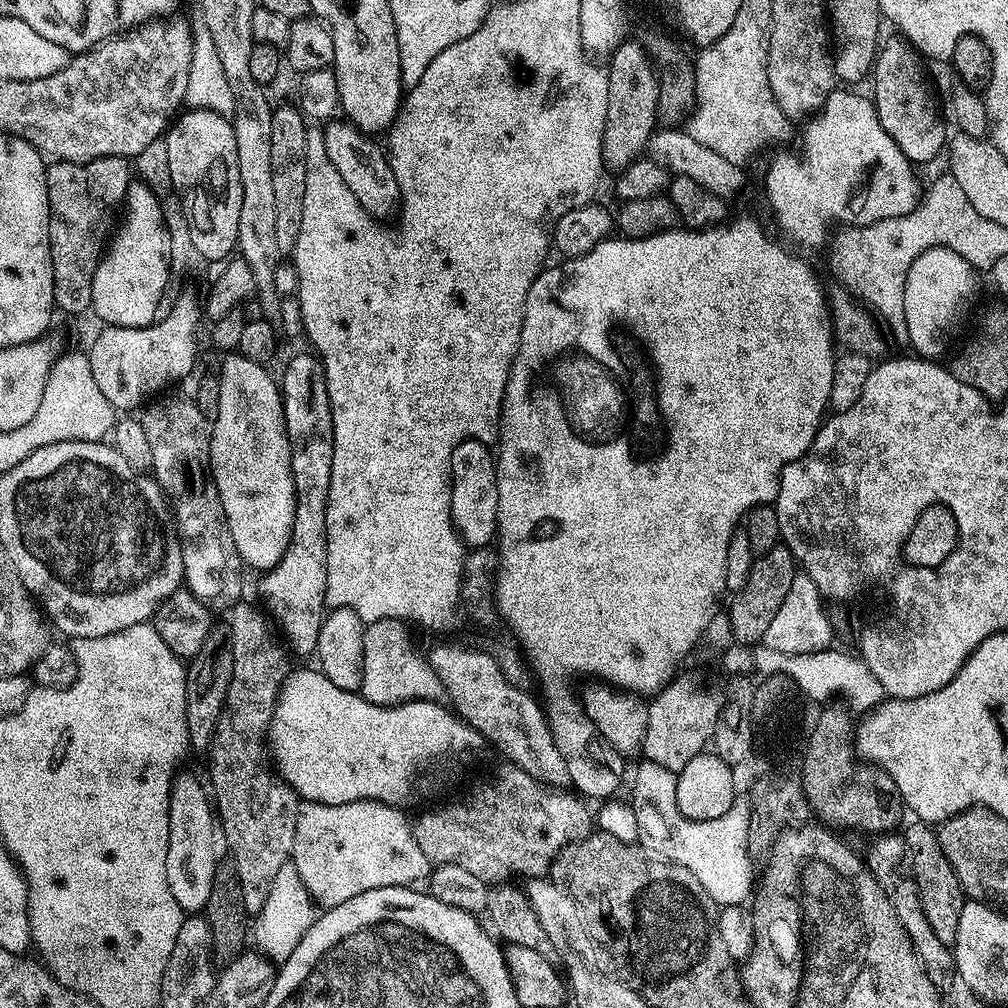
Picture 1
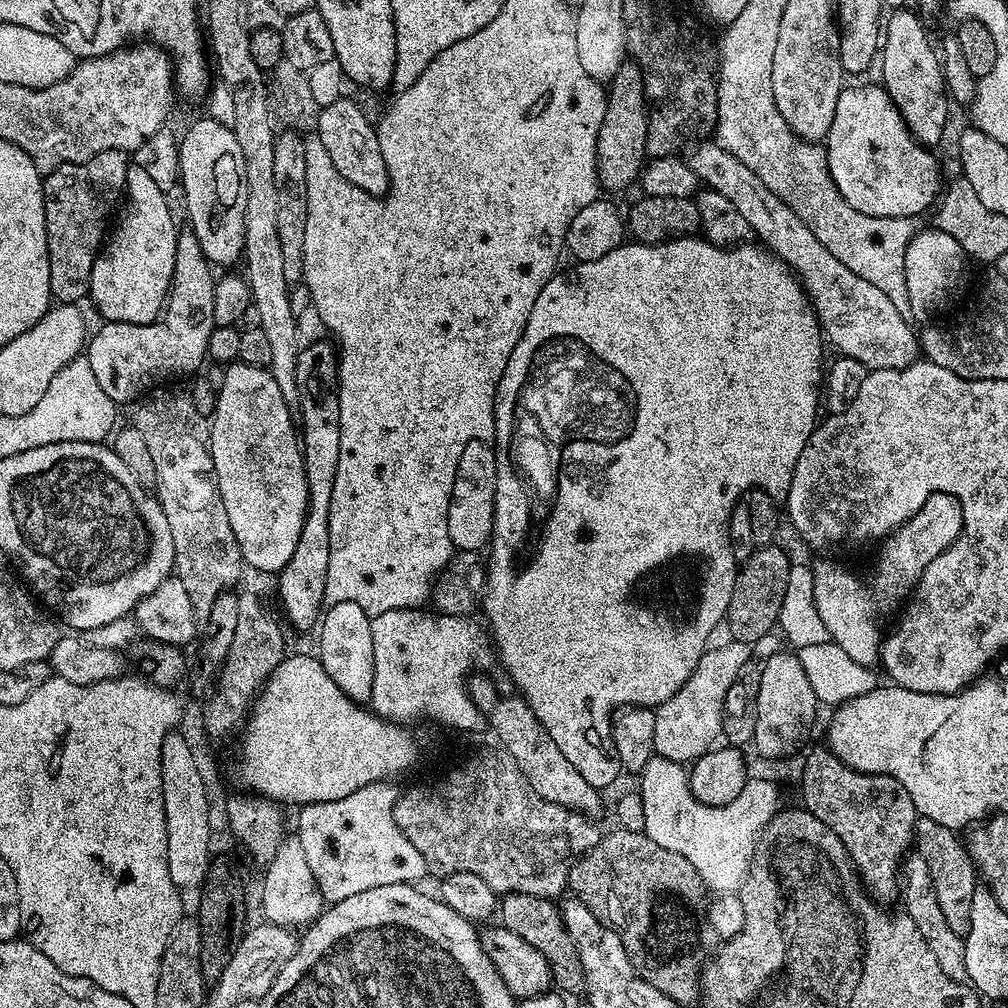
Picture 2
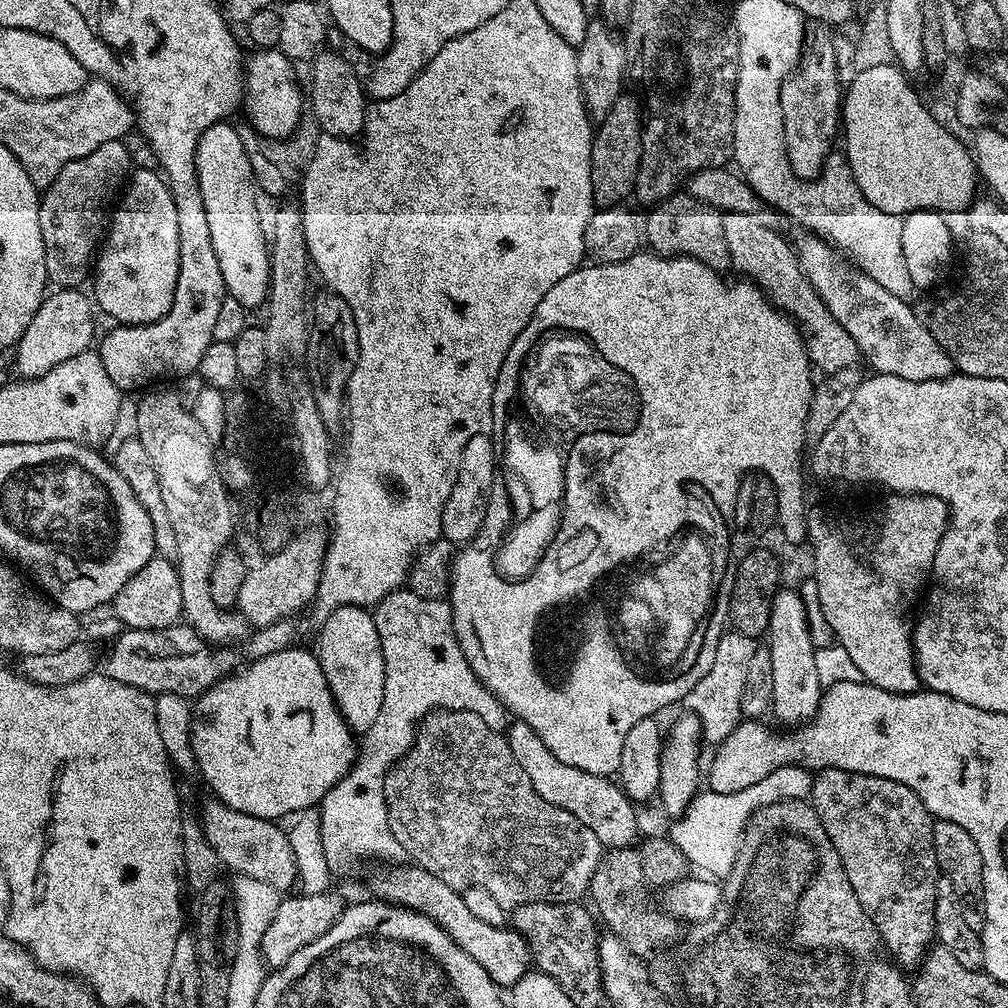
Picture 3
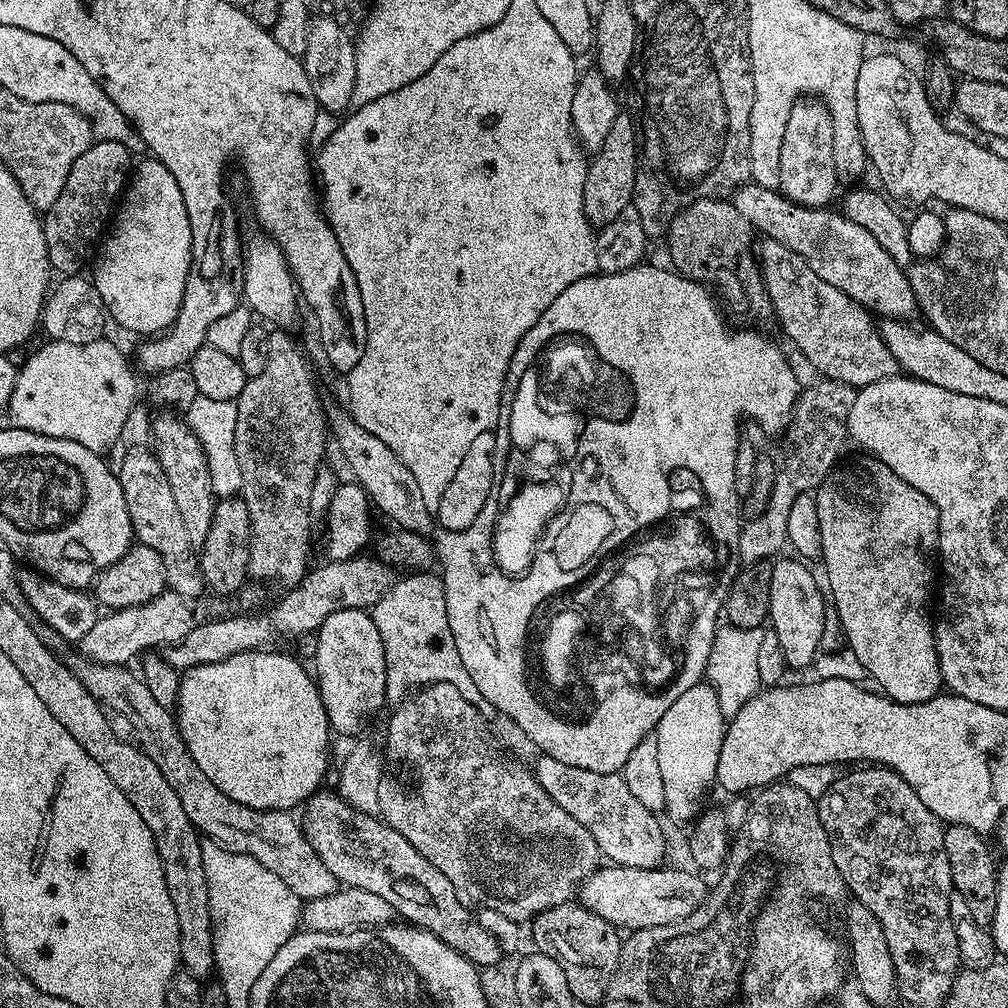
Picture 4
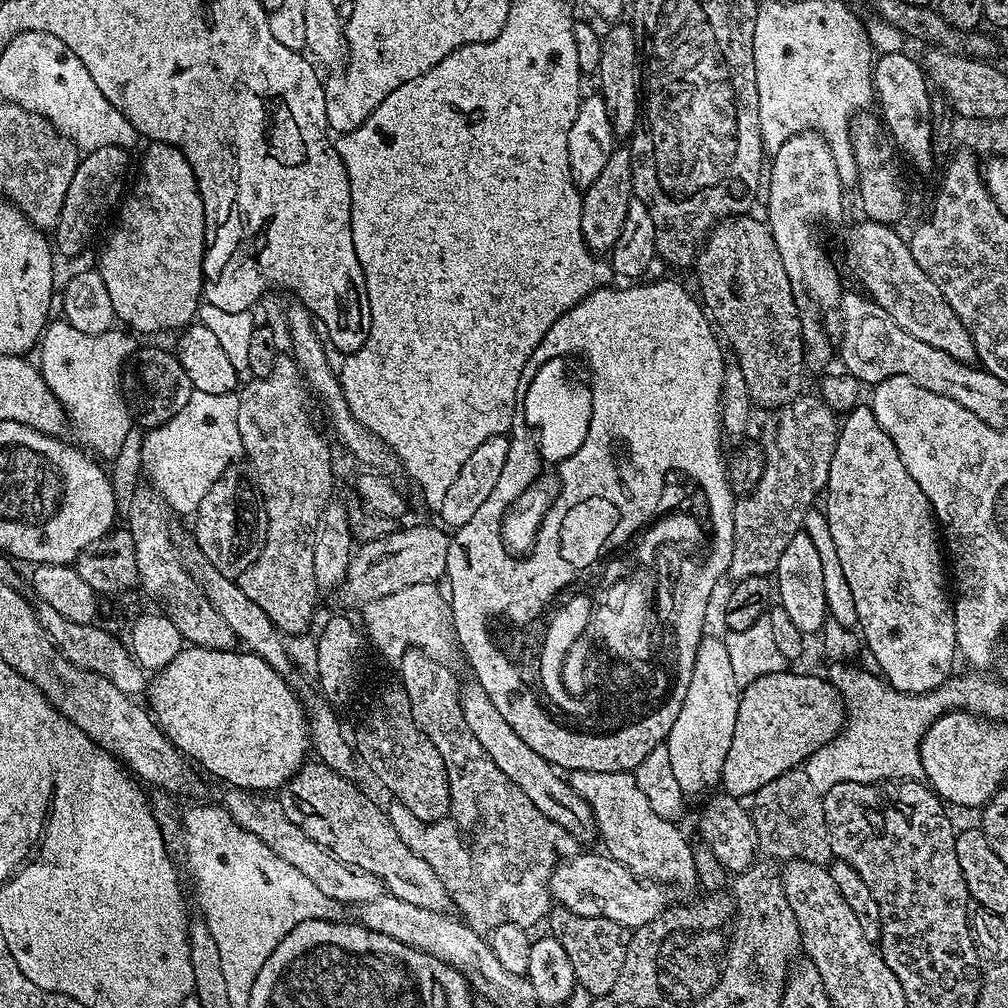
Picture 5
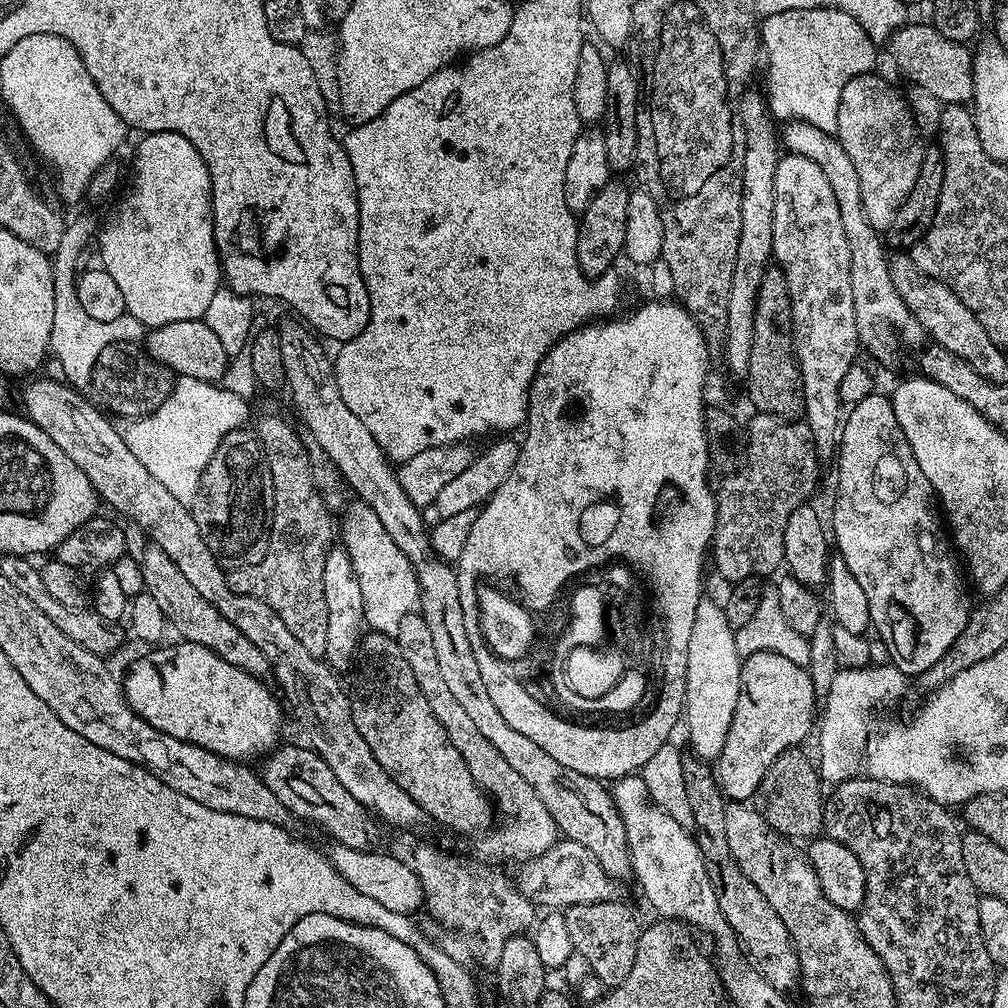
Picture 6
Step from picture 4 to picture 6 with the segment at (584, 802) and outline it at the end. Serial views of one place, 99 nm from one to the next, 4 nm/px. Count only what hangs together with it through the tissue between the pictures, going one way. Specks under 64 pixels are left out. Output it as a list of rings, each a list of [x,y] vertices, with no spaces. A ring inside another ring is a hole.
[[[643,775],[621,776],[611,785],[610,791],[622,818],[622,826],[626,826],[634,880],[640,883],[649,906],[657,912],[655,915],[666,920],[678,920],[693,930],[701,928],[709,932],[716,939],[721,958],[730,959],[736,948],[738,952],[738,941],[718,906],[718,898],[714,898],[714,886],[710,886],[710,878],[702,866],[702,854],[696,845],[695,835],[689,829],[678,826],[666,810],[652,801]]]

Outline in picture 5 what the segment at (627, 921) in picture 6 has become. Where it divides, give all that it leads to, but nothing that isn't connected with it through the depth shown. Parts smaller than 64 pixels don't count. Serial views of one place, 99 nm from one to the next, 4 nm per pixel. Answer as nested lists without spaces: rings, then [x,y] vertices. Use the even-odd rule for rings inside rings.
[[[559,906],[549,911],[546,917],[547,924],[547,931],[558,942],[562,942],[562,950],[566,950],[570,966],[574,966],[577,985],[581,989],[584,987],[589,992],[589,997],[605,996],[614,986],[614,982],[618,982],[618,974],[626,958],[626,929],[618,922],[610,922],[610,918],[590,918]]]

